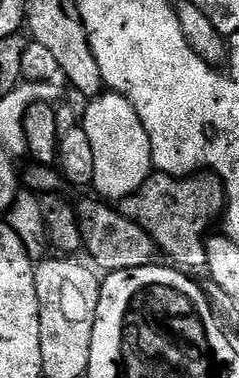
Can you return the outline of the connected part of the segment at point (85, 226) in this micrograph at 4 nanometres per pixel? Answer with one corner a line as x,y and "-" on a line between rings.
92,199
76,205
77,221
79,222
84,251
86,253
89,251
90,258
94,260
92,263
102,273
108,274
128,268
147,266
158,259
159,249
157,245
136,222
130,220
124,212
116,207
102,202
100,199

